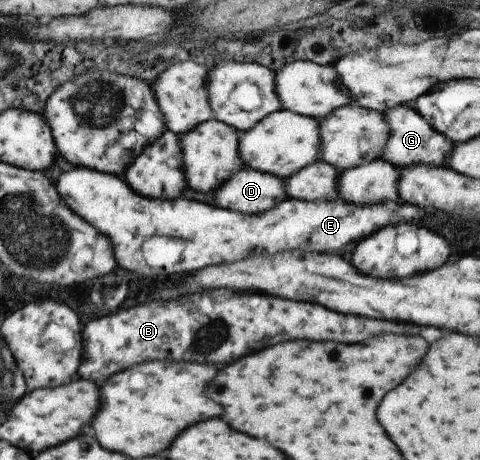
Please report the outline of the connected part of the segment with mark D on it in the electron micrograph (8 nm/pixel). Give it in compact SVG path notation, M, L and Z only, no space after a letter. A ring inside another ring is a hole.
M247 167L234 173L216 194L219 207L249 215L265 213L288 197L280 177Z

